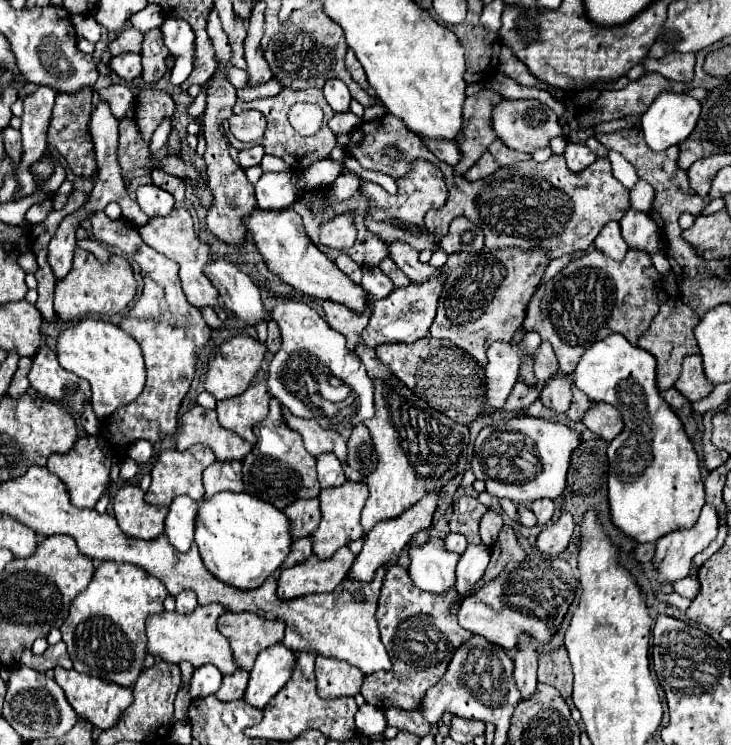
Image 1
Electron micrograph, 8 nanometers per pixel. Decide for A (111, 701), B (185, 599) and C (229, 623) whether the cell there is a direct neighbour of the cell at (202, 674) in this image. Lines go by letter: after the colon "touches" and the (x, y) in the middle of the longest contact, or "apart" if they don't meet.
A: apart
B: apart
C: apart

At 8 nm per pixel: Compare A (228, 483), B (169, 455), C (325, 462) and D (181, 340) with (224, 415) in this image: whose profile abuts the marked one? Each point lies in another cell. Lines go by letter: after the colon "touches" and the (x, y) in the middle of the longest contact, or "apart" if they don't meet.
A: apart
B: apart
C: apart
D: apart

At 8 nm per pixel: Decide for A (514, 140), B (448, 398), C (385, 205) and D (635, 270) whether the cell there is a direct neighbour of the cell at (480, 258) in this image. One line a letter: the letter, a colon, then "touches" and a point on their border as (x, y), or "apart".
A: apart
B: touches (460, 347)
C: touches (406, 243)
D: touches (527, 305)

